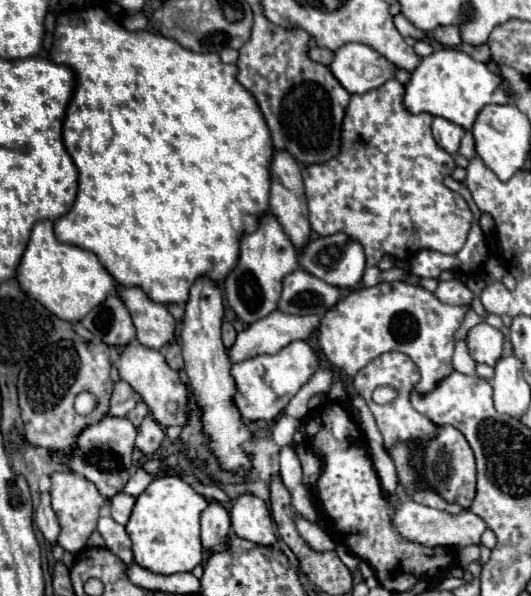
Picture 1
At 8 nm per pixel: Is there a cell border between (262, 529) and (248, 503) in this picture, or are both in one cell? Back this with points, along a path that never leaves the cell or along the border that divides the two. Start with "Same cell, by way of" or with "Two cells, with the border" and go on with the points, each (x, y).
Same cell, by way of (249, 518)

